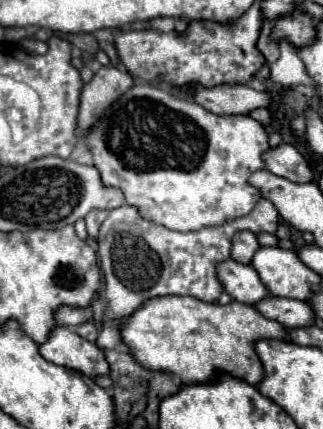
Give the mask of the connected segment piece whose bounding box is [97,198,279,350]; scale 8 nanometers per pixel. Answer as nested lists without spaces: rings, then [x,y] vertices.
[[[261,198],[251,214],[235,218],[215,228],[197,232],[177,232],[145,220],[137,208],[127,206],[127,220],[105,220],[99,228],[99,258],[105,276],[105,316],[101,322],[97,346],[103,350],[123,346],[121,328],[129,316],[157,296],[193,296],[203,302],[217,302],[223,284],[217,278],[217,264],[231,258],[233,236],[243,230],[275,234],[279,212],[269,200]]]

